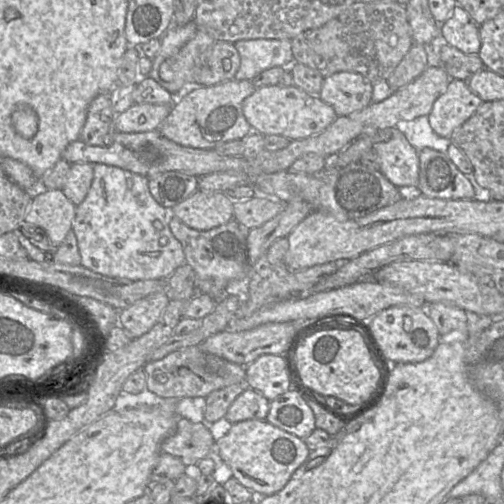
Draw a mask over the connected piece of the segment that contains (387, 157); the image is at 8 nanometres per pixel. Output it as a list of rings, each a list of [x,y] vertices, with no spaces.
[[[395,127],[392,136],[377,142],[372,149],[379,163],[379,171],[401,191],[417,190],[419,181],[418,152],[405,135]]]

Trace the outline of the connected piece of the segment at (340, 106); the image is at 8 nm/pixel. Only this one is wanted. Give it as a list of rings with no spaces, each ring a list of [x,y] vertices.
[[[336,72],[324,77],[319,98],[330,105],[337,116],[348,116],[371,103],[373,83],[356,72]]]

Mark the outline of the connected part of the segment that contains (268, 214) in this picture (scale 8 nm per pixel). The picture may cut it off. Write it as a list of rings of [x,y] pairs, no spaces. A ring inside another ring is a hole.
[[[252,197],[234,202],[233,219],[248,229],[262,226],[283,210],[282,202],[272,202],[264,198]]]

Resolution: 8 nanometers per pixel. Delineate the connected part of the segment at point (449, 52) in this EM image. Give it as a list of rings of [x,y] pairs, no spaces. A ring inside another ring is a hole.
[[[448,44],[439,53],[439,64],[451,79],[467,81],[472,75],[484,68],[478,55],[466,55]]]

